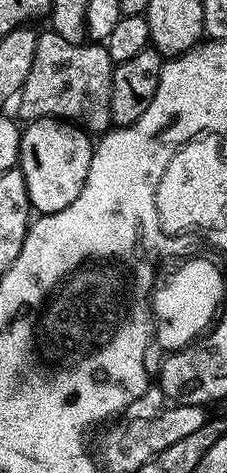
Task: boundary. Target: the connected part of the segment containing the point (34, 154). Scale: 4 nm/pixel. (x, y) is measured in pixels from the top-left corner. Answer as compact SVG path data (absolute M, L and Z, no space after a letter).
M38 117L22 130L17 168L23 172L27 197L36 214L61 211L81 195L93 152L90 139L78 124L58 117Z

